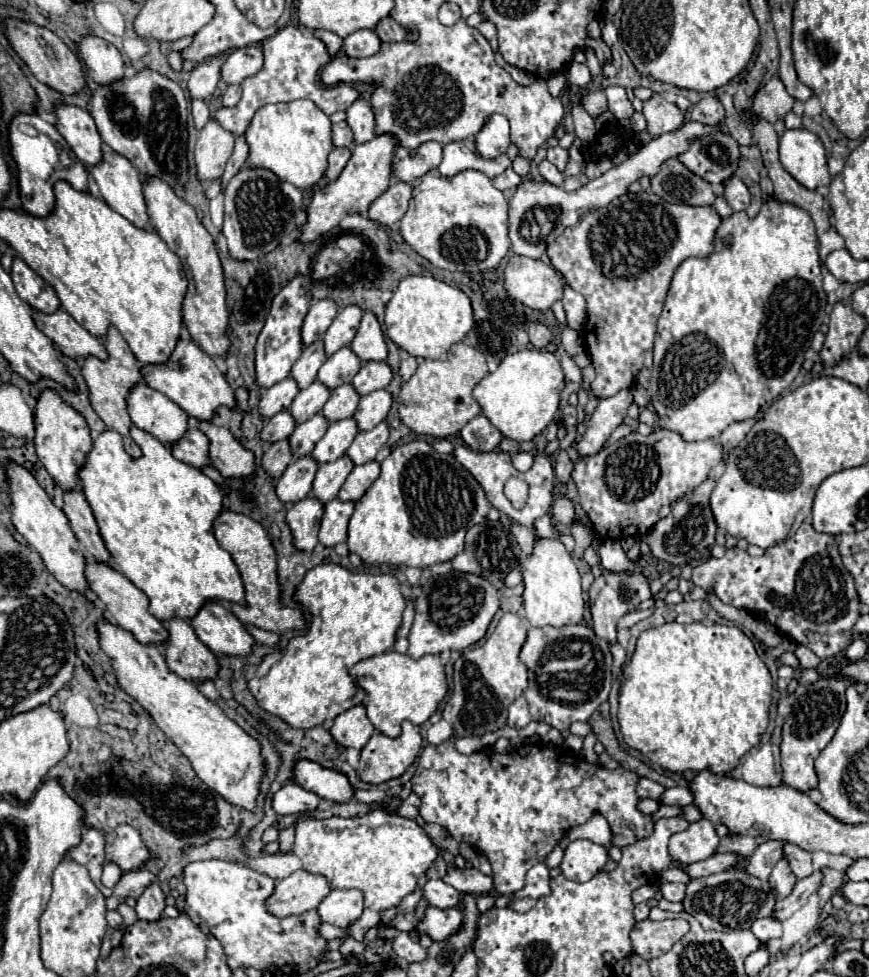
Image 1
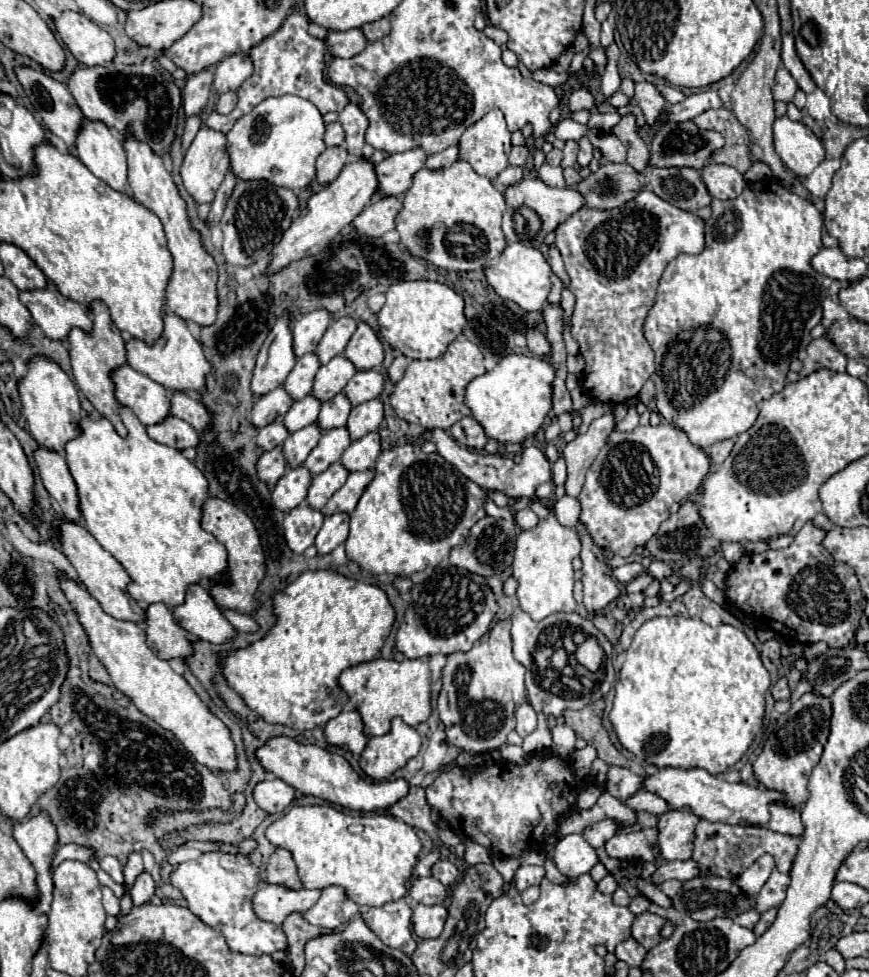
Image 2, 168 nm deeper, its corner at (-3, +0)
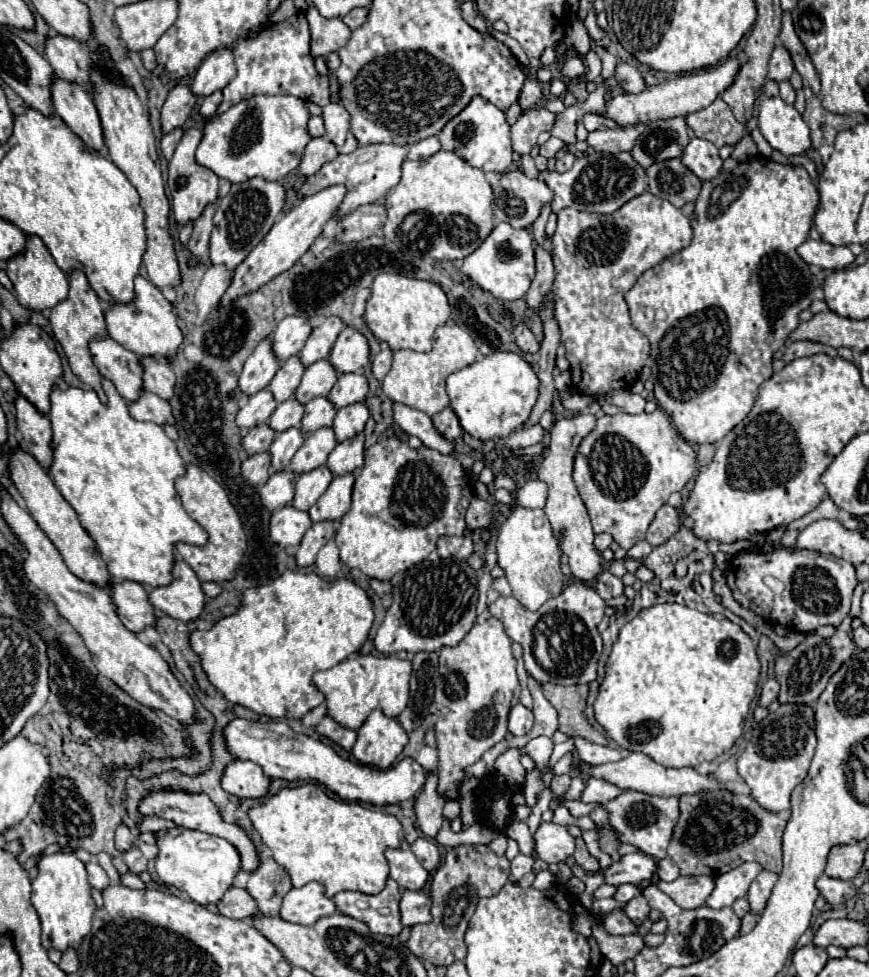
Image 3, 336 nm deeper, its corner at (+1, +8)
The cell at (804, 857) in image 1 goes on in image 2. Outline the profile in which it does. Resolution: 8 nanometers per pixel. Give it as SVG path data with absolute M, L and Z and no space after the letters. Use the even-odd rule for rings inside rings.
M700 818L694 830L694 852L692 860L698 864L702 876L720 876L720 878L738 878L748 866L752 866L760 856L770 854L774 856L776 870L782 874L790 872L794 854L798 850L798 836L780 834L762 826L732 826L724 822L710 822Z

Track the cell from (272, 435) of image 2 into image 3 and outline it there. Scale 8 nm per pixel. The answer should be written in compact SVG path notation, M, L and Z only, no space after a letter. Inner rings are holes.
M254 426L244 438L242 438L242 446L248 450L248 454L258 454L258 452L266 452L274 440L276 432L268 426Z

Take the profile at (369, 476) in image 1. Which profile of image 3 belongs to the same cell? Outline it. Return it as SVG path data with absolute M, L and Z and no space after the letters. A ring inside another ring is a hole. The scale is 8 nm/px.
M354 474L334 476L328 490L318 498L318 502L308 510L312 522L320 520L340 520L350 508L350 494L354 486Z

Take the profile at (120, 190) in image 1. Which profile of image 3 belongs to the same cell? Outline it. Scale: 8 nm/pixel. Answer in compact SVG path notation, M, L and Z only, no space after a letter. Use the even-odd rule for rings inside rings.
M56 78L52 86L52 102L56 116L60 116L66 126L70 126L70 130L84 142L88 150L106 150L98 110L92 102L92 96L80 84L70 84Z

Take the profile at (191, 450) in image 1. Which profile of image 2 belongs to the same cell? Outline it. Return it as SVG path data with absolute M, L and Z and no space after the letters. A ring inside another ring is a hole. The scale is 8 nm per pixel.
M166 416L162 422L158 424L152 424L152 426L146 426L146 432L150 438L154 438L156 442L162 442L162 444L168 444L176 450L184 450L184 448L190 448L190 446L198 446L198 434L196 430L176 418L176 416Z

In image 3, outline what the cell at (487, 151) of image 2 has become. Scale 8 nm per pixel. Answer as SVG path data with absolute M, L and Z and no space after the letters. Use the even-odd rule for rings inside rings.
M476 96L456 118L452 118L442 132L438 134L442 150L456 152L470 166L484 172L506 172L512 164L512 146L510 146L510 126L504 118L504 112L498 110L492 102L482 96Z

